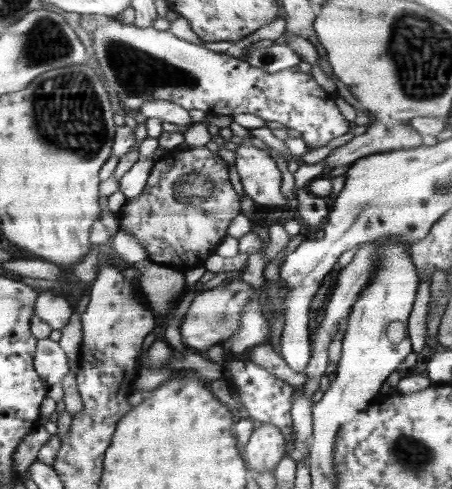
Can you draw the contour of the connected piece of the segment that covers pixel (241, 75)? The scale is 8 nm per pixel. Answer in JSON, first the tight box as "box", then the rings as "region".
{"box":[92,16,350,149],"region":[[[116,16],[110,18],[102,18],[103,21],[94,31],[94,35],[92,35],[93,49],[96,53],[96,60],[98,60],[98,64],[100,64],[100,71],[104,73],[104,78],[106,78],[106,82],[108,82],[108,88],[110,88],[110,98],[116,98],[116,101],[120,103],[120,106],[124,108],[124,110],[128,111],[130,108],[134,110],[135,108],[142,108],[146,102],[152,99],[165,100],[176,103],[178,106],[188,109],[188,110],[203,110],[204,112],[214,115],[214,116],[231,116],[234,117],[235,114],[255,114],[256,116],[260,116],[265,121],[273,121],[281,122],[284,126],[288,128],[294,128],[294,130],[298,130],[302,134],[302,140],[306,142],[306,144],[312,148],[317,149],[321,146],[324,146],[330,142],[330,140],[334,140],[334,138],[338,138],[338,136],[342,136],[346,134],[348,130],[350,130],[350,126],[348,126],[348,120],[344,120],[344,116],[340,114],[340,110],[338,110],[338,106],[336,106],[336,102],[330,98],[330,93],[326,91],[312,76],[311,73],[306,72],[294,72],[294,69],[286,69],[280,72],[275,72],[274,74],[270,74],[269,71],[262,70],[251,64],[245,57],[241,57],[236,53],[226,52],[226,53],[217,53],[208,50],[206,47],[198,46],[198,44],[190,44],[185,39],[177,38],[176,35],[172,35],[167,31],[158,31],[154,29],[154,26],[150,26],[144,29],[138,29],[138,27],[134,27],[133,24],[128,26],[128,24],[122,24],[122,22],[118,22]]]}

